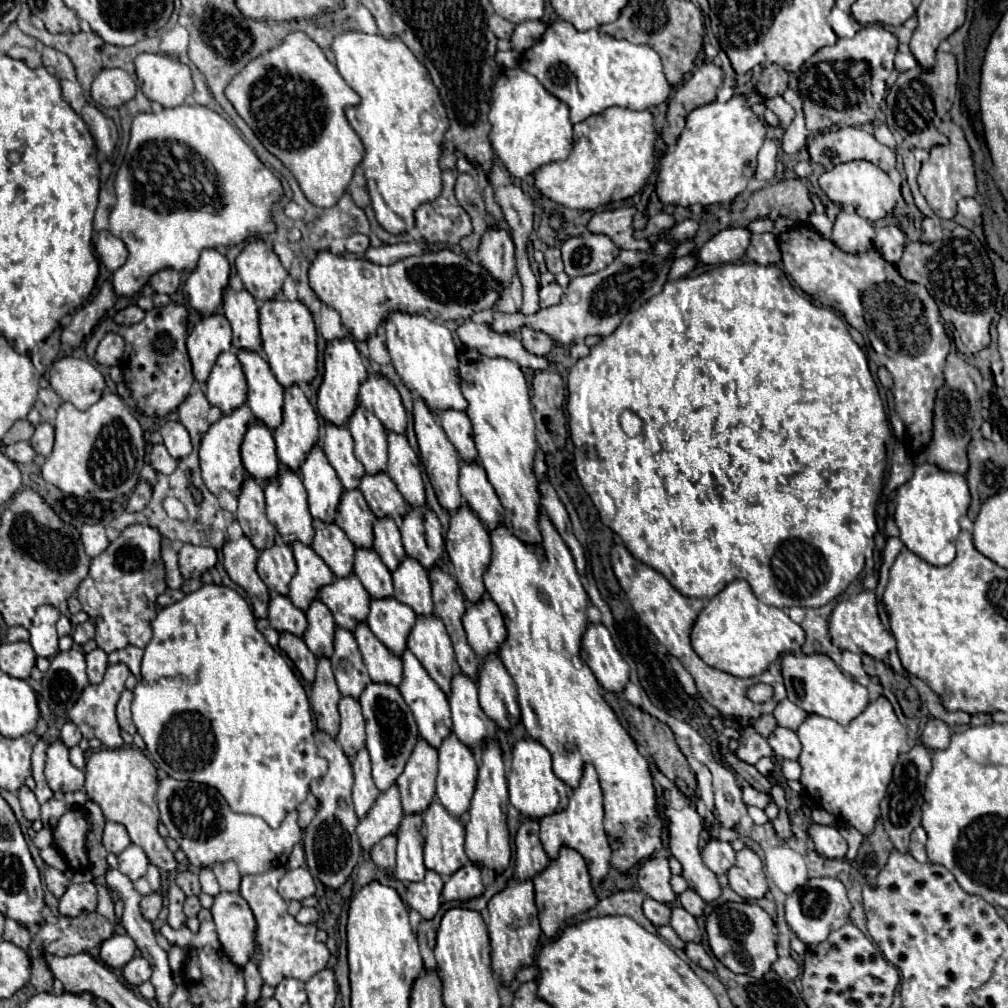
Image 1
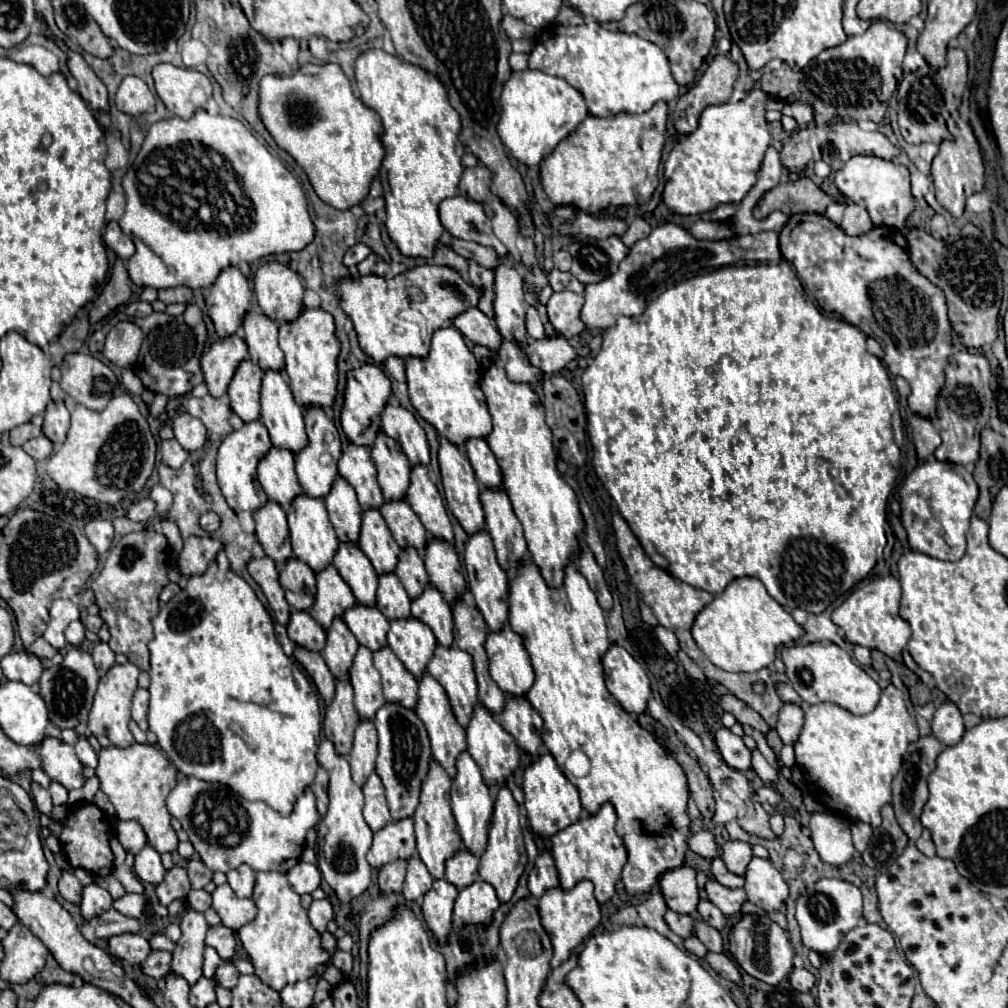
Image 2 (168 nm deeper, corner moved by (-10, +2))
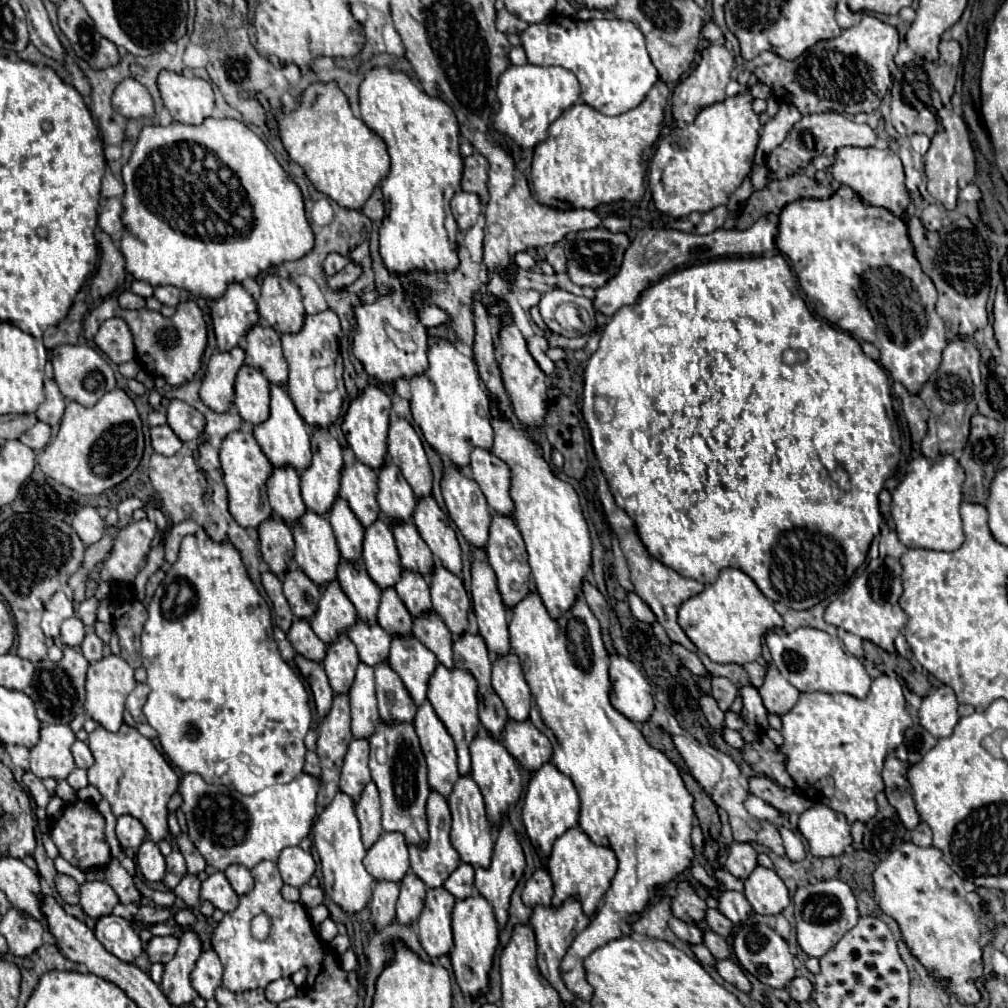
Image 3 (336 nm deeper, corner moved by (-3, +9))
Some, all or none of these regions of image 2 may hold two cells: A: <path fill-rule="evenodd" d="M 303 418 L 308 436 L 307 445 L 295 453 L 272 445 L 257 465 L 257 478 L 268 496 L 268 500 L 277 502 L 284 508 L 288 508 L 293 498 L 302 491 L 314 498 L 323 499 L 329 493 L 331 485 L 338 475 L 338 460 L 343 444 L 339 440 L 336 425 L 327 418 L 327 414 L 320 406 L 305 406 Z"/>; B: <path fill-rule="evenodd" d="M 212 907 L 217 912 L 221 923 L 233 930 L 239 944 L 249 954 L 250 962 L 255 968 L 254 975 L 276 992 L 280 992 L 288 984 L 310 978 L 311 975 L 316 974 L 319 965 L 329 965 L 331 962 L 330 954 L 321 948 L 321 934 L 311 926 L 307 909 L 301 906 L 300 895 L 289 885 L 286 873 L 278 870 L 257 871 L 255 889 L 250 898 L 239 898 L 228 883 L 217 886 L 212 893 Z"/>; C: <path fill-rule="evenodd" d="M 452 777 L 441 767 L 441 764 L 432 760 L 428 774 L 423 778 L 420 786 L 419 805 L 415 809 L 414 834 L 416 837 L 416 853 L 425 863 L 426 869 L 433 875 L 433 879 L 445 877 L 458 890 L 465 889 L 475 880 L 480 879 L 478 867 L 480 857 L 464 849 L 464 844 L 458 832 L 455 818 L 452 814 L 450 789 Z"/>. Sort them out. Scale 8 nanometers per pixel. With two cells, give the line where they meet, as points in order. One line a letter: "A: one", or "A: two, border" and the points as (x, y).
A: two, border (294, 453), (294, 472), (302, 490)
B: two, border (252, 897), (252, 901), (257, 908), (256, 915), (235, 933)
C: two, border (462, 848), (459, 848), (444, 860), (444, 876)

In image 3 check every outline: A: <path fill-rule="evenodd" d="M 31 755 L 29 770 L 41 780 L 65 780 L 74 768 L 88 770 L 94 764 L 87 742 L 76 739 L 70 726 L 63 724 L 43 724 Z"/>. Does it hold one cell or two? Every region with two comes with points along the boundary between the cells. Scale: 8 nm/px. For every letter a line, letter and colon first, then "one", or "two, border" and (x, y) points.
A: two, border (76, 739), (70, 747), (76, 767)

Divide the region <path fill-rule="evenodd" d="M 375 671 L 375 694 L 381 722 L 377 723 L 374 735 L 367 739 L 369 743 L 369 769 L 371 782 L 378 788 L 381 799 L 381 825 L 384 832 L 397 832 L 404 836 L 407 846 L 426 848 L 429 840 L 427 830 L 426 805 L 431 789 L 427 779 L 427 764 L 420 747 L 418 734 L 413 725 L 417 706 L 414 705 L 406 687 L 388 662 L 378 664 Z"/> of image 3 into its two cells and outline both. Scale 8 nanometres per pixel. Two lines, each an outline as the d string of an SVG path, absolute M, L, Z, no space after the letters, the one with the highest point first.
M388 662L376 665L374 671L375 694L381 720L388 724L392 721L413 724L417 706L398 674Z
M377 723L369 743L369 769L371 782L378 788L381 799L381 825L384 832L397 832L404 836L407 846L426 848L429 840L426 805L431 789L427 779L427 764L413 724Z

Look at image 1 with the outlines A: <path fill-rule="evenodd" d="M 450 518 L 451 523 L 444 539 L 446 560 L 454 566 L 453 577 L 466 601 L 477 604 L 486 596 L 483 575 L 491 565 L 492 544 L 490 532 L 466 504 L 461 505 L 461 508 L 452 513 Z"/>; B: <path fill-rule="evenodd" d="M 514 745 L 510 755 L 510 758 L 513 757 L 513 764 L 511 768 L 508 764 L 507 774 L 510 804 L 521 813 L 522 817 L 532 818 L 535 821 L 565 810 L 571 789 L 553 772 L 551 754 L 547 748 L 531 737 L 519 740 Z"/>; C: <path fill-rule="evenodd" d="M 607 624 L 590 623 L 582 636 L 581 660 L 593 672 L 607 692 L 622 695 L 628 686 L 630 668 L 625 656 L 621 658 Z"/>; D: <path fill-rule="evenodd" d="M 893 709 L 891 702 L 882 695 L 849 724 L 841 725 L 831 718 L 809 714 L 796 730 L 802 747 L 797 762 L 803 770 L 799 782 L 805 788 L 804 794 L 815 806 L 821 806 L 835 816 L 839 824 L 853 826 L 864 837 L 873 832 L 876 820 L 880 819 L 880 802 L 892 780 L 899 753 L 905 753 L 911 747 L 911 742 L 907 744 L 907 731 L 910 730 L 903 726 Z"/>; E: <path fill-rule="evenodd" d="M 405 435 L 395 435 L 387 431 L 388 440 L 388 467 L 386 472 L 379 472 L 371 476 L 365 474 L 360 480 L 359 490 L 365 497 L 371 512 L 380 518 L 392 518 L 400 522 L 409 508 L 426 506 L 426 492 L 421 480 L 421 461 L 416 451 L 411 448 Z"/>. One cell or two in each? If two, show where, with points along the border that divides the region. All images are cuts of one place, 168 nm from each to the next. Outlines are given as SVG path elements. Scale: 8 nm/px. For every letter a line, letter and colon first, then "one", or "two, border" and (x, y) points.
A: one
B: one
C: one
D: one
E: two, border (386, 472), (397, 490), (409, 507)

